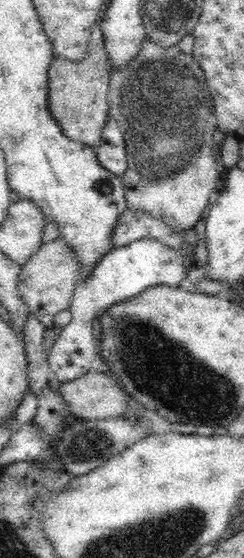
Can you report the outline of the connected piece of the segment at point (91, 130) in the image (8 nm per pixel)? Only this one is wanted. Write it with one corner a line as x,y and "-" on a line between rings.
95,25
88,41
85,57
73,63
55,57
47,68
47,111
57,122
60,132
69,140
89,147
96,146
110,116
108,93
110,86
109,57
100,26

